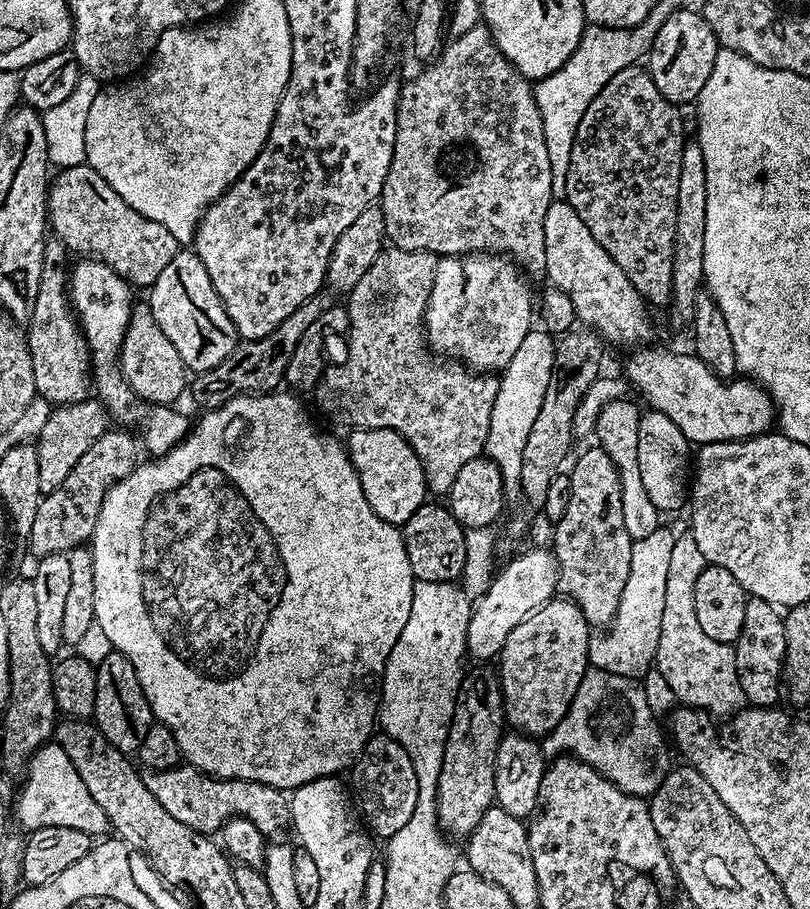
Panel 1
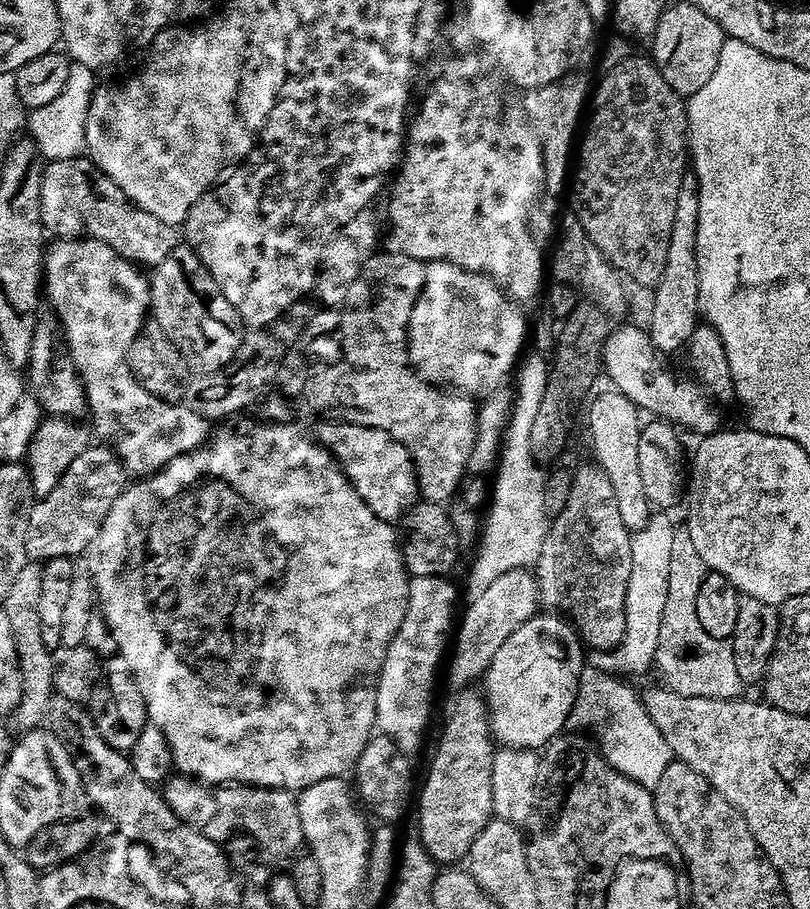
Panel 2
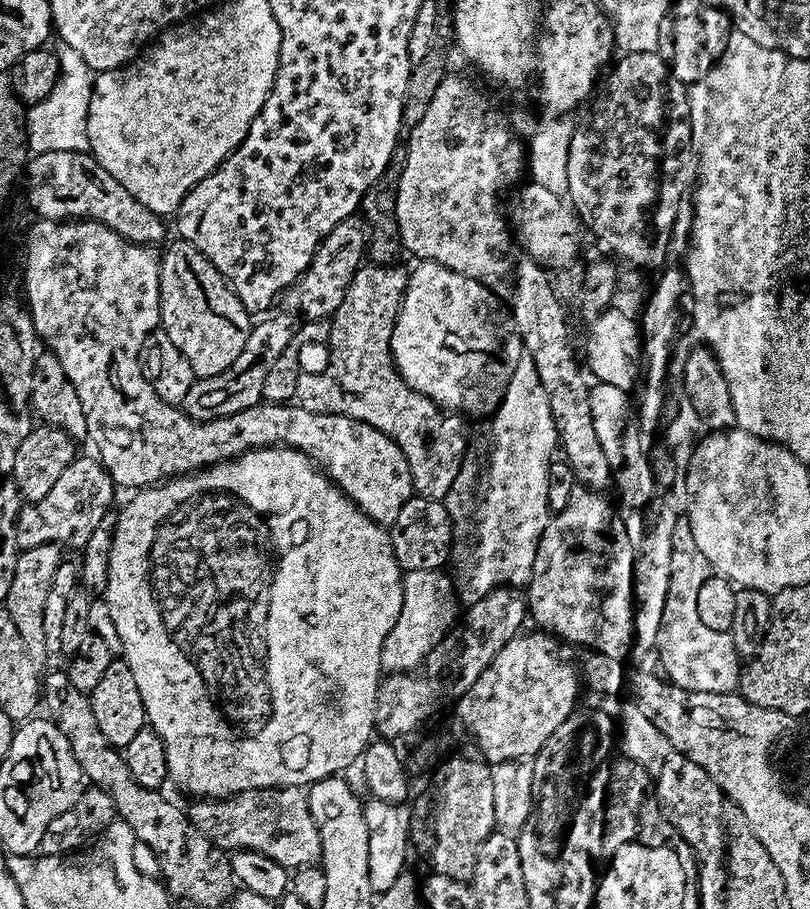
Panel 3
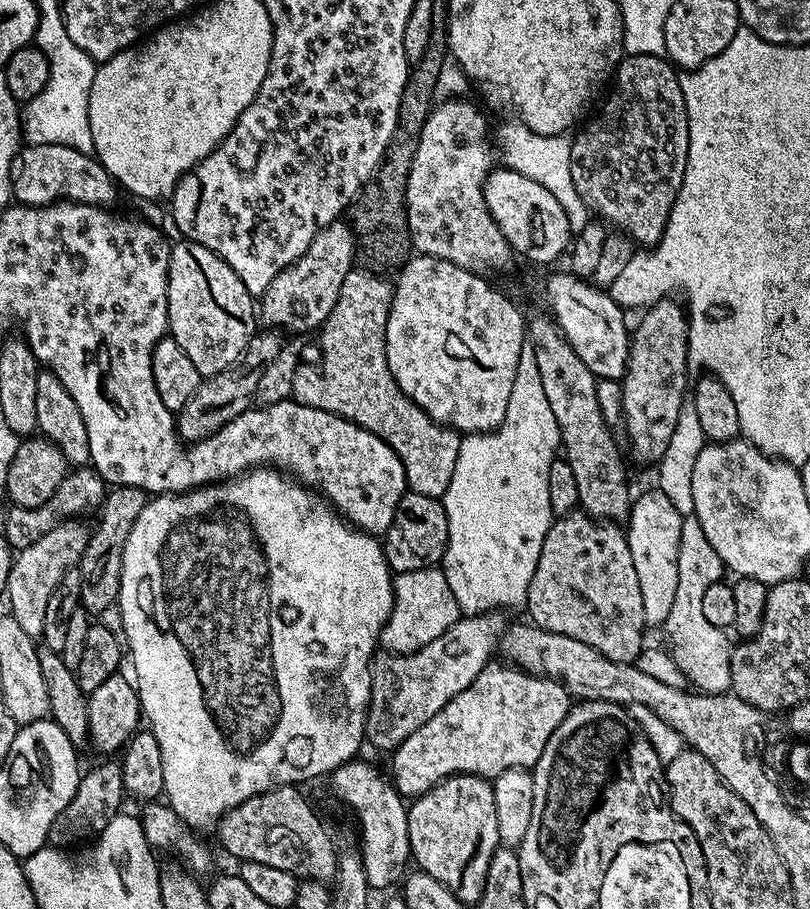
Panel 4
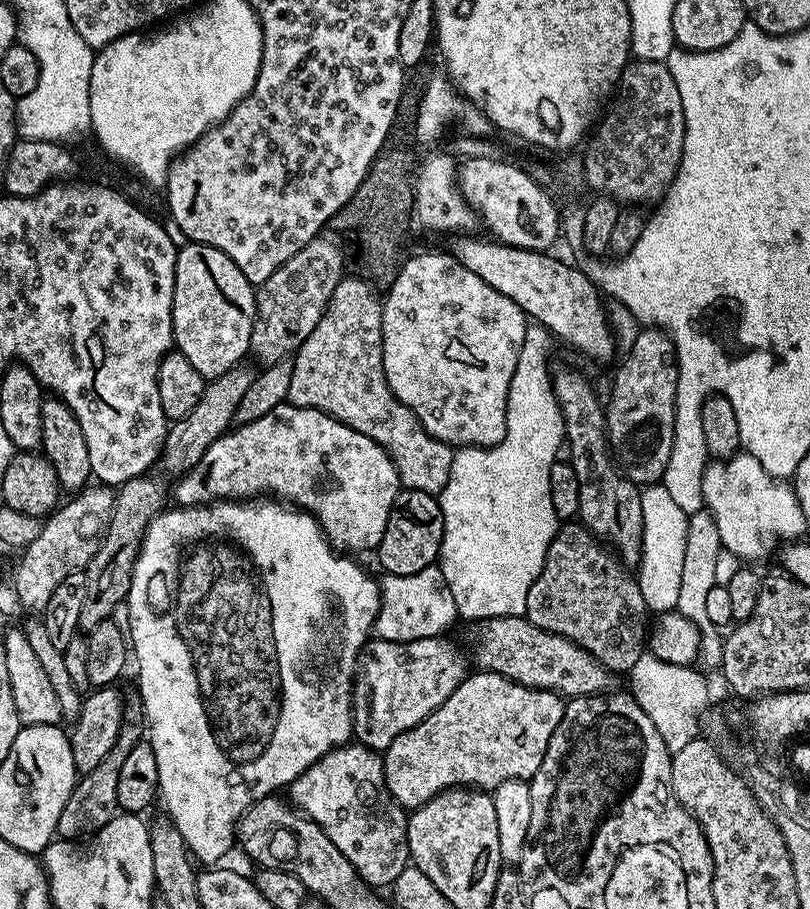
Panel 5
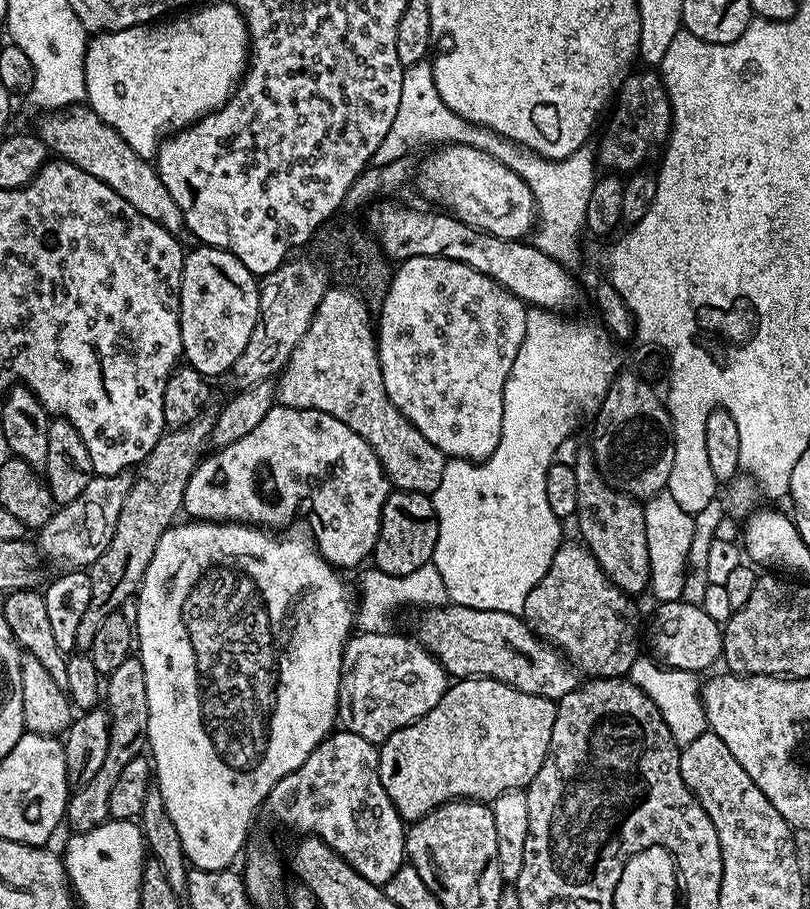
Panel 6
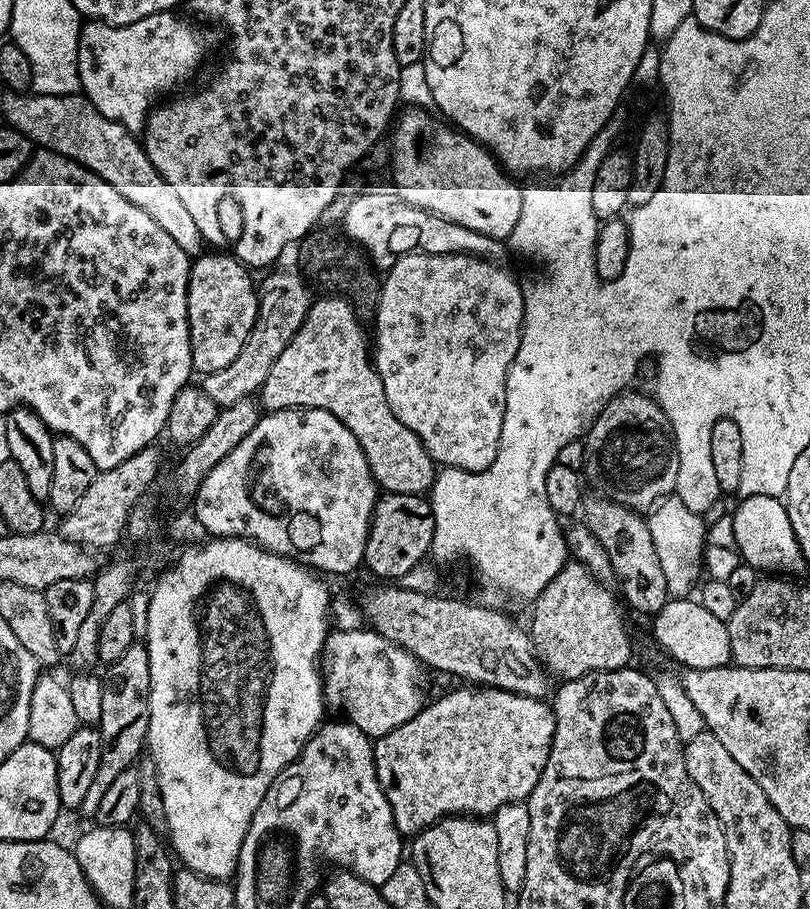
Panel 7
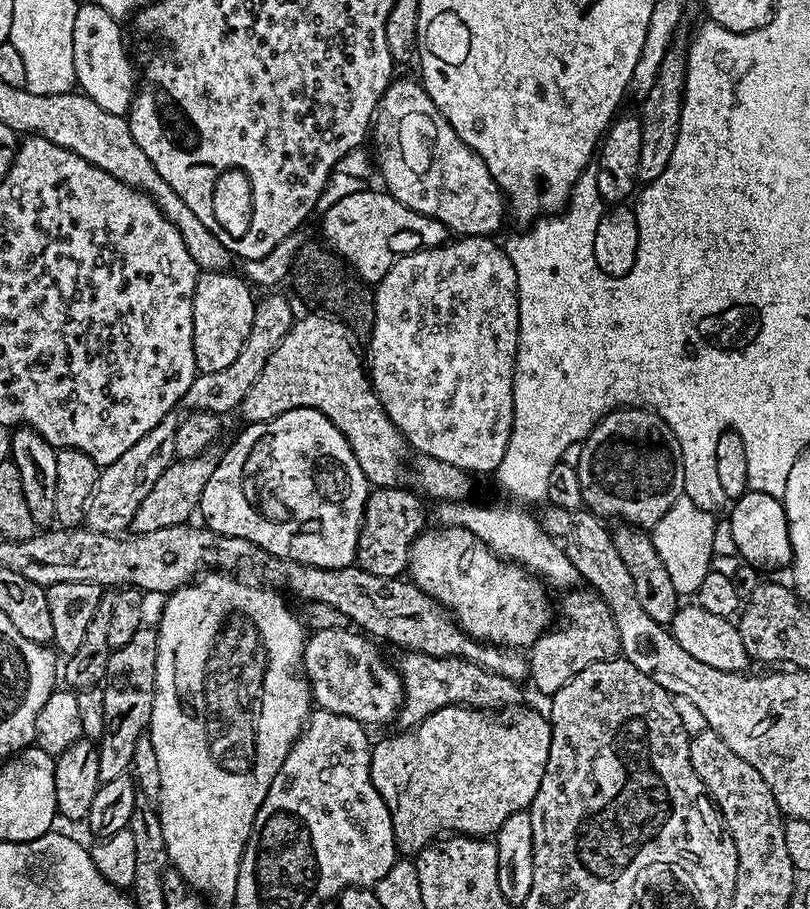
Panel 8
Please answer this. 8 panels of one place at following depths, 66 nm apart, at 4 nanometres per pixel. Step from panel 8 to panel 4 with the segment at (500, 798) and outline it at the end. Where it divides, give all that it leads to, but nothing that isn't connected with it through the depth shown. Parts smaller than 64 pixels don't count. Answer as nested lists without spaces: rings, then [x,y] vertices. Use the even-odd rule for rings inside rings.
[[[489,662],[426,726],[418,726],[391,753],[390,780],[404,798],[415,798],[448,776],[495,778],[506,770],[533,769],[570,707],[568,691],[559,680],[532,676],[515,666]]]

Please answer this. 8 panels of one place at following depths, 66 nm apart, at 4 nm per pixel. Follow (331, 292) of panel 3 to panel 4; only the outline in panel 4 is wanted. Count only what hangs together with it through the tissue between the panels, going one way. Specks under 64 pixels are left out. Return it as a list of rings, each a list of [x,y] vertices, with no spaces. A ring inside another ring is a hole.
[[[342,220],[336,221],[333,224],[328,224],[325,228],[322,228],[318,235],[316,235],[312,241],[310,242],[310,246],[306,250],[306,254],[302,254],[302,258],[298,258],[292,265],[290,265],[286,270],[282,270],[278,275],[274,278],[274,282],[270,282],[270,286],[266,288],[263,296],[259,297],[258,300],[258,316],[261,321],[264,320],[269,329],[272,330],[281,330],[280,328],[285,328],[286,331],[292,332],[288,334],[300,334],[296,332],[312,332],[315,333],[317,329],[321,327],[324,323],[324,319],[328,317],[330,314],[330,310],[334,310],[334,302],[338,302],[338,295],[340,295],[342,290],[342,283],[346,280],[346,275],[353,271],[354,265],[353,262],[356,262],[356,240],[355,236],[351,230],[351,227]]]

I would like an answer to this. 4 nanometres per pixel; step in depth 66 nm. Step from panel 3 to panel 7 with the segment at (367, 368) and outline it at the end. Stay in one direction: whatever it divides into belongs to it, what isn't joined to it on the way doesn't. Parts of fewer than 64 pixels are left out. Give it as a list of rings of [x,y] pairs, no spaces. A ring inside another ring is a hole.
[[[336,294],[325,297],[325,300],[313,299],[312,307],[308,309],[298,334],[290,338],[290,346],[282,350],[278,362],[274,362],[270,374],[266,374],[266,382],[258,393],[259,403],[268,412],[281,412],[287,408],[317,408],[334,414],[334,418],[338,418],[338,422],[342,422],[342,426],[346,426],[346,430],[350,430],[350,434],[358,438],[358,446],[362,446],[362,454],[366,454],[370,474],[384,492],[415,496],[431,493],[438,465],[418,438],[418,434],[414,434],[410,426],[402,426],[402,422],[398,422],[398,414],[390,410],[382,378],[376,373],[376,365],[370,355],[369,337],[368,340],[364,337],[365,325],[347,299]]]

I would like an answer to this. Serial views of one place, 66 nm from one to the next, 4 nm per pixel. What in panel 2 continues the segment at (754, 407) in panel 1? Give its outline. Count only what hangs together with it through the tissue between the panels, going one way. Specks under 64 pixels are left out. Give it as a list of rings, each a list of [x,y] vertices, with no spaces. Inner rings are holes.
[[[624,324],[621,328],[613,327],[604,340],[604,359],[602,361],[602,372],[606,377],[613,380],[615,387],[637,405],[641,413],[653,412],[653,417],[665,420],[673,426],[681,429],[689,428],[692,432],[697,432],[697,437],[703,438],[711,432],[719,432],[722,428],[717,405],[713,403],[707,392],[696,383],[695,379],[687,375],[675,376],[670,369],[664,365],[665,357],[654,346],[651,331],[639,328],[636,324]]]

